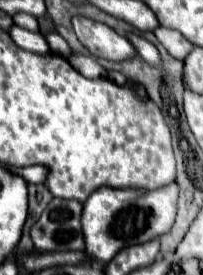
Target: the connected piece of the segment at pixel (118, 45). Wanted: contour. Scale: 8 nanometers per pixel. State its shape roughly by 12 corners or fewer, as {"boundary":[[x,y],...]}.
{"boundary":[[75,16],[79,42],[93,56],[125,60],[133,44],[107,24]]}

